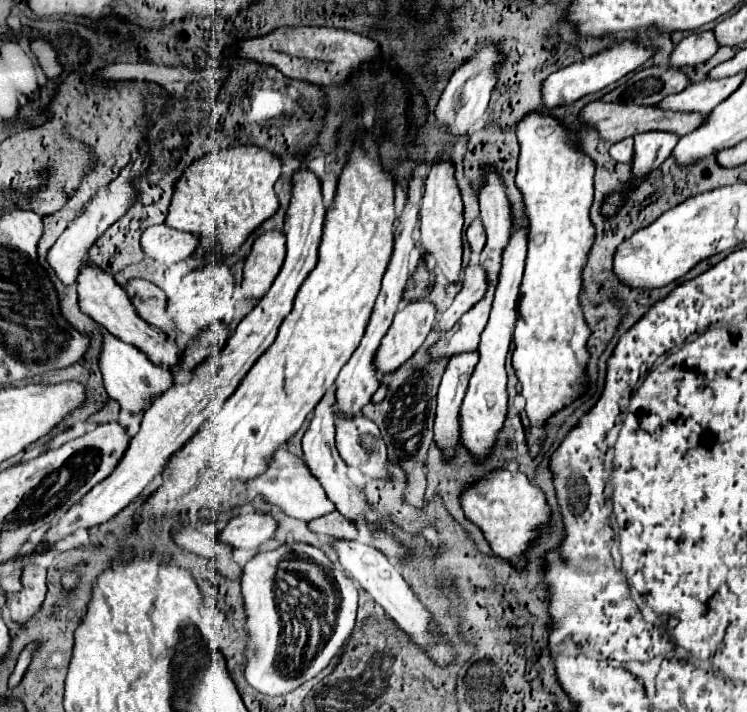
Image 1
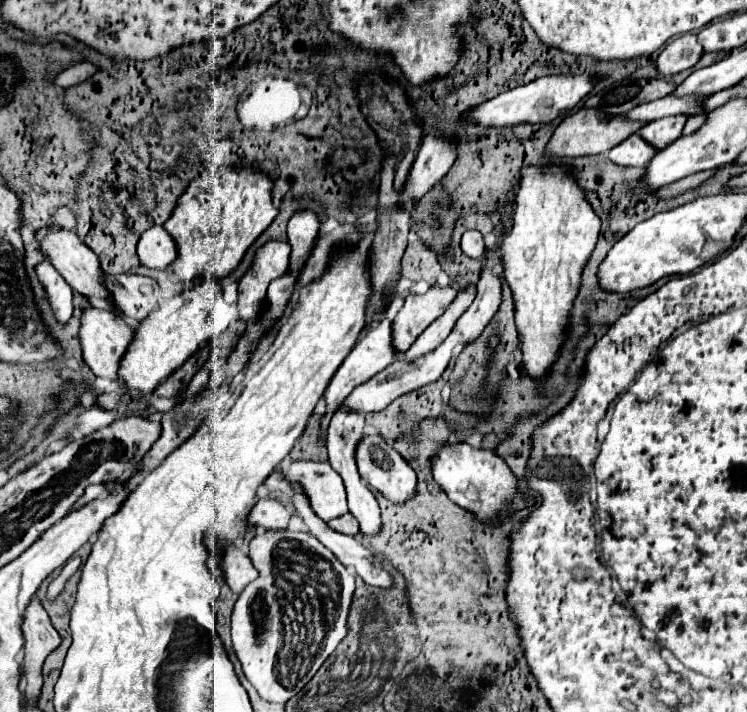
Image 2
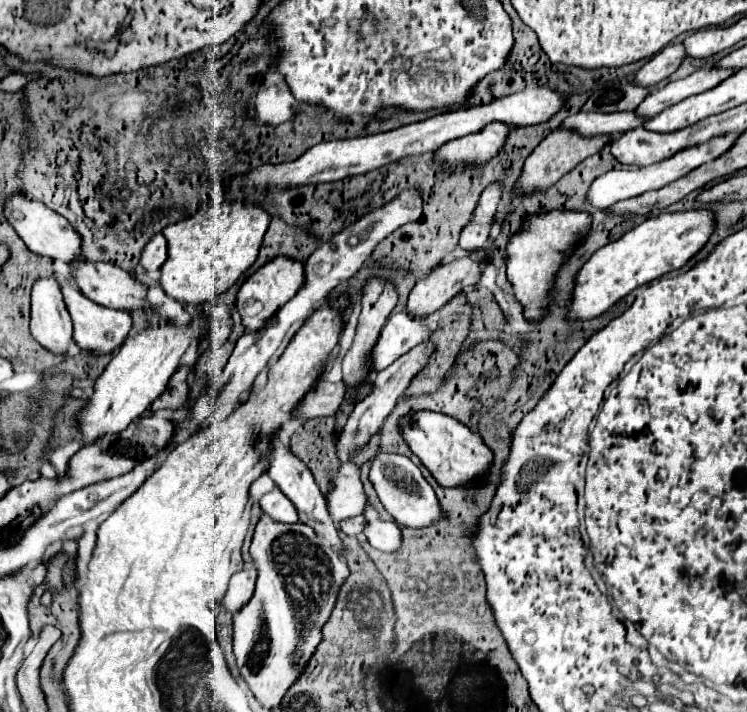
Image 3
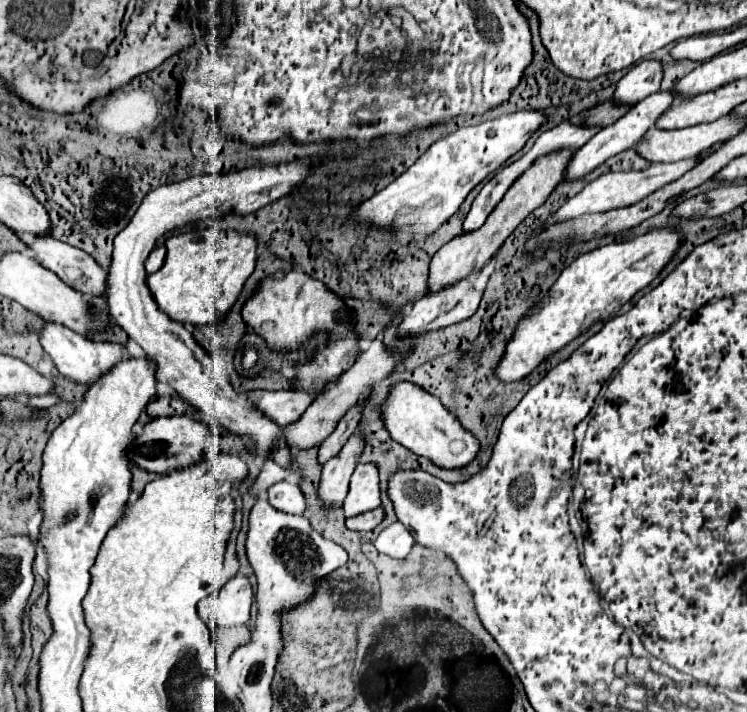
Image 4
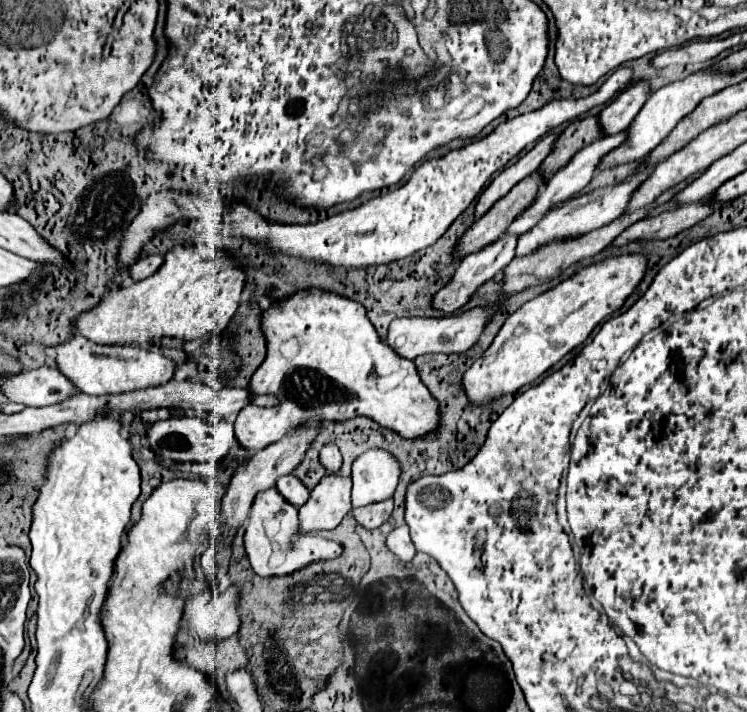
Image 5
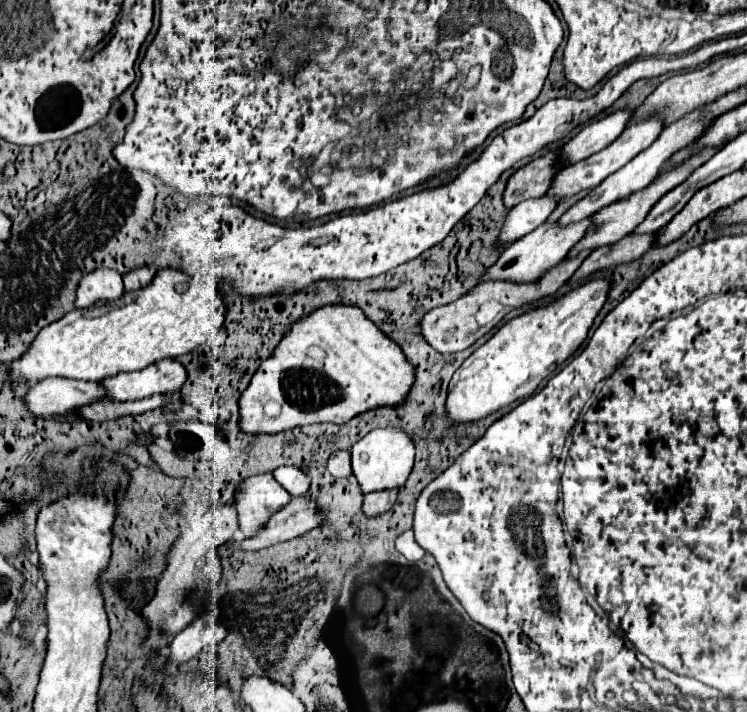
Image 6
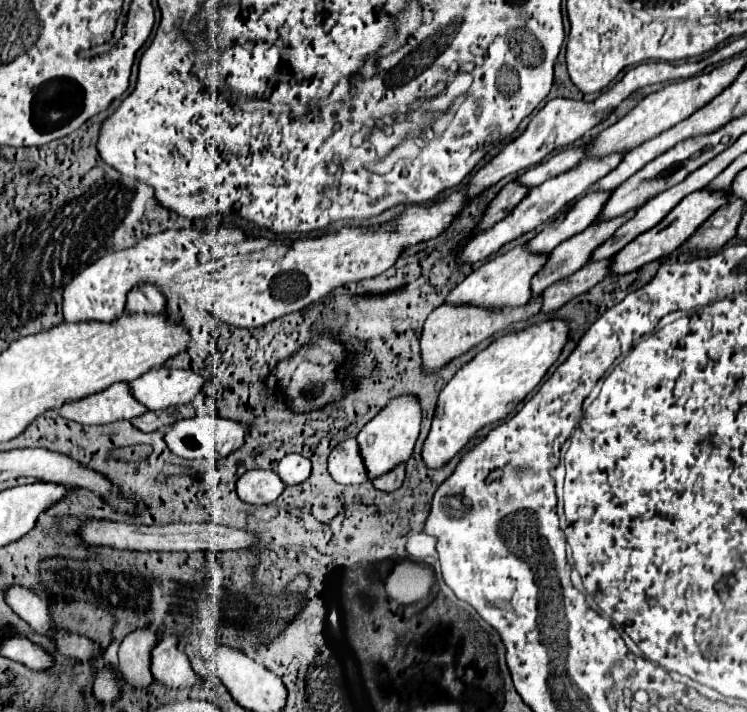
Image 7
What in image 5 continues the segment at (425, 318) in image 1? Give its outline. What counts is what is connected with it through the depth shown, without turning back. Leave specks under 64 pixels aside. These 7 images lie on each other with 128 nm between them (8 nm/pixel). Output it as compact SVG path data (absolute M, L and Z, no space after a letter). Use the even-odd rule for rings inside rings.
M534 172L532 176L518 182L504 198L500 198L476 224L464 234L464 240L460 240L460 248L456 256L464 258L466 254L478 252L484 248L484 244L490 244L492 240L498 240L500 234L506 232L506 228L514 222L514 218L532 204L538 188L542 186L540 174Z

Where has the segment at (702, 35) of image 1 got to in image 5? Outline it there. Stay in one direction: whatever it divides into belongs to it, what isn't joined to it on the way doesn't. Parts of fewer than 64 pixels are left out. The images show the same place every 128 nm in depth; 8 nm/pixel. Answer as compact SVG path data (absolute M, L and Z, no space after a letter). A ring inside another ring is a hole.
M638 82L628 86L622 94L618 94L612 102L604 106L604 110L598 116L600 130L604 136L614 136L628 128L628 124L634 120L634 116L644 106L644 100L648 100L650 88L646 82Z

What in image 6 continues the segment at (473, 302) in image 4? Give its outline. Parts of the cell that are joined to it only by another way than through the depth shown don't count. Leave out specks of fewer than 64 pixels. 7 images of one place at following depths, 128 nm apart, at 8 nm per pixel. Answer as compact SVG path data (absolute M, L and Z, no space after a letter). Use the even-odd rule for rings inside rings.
M544 196L544 198L520 202L518 206L510 208L506 216L506 224L504 224L504 234L500 236L500 250L508 248L508 244L526 236L534 228L538 228L550 216L556 204L558 204L556 198Z

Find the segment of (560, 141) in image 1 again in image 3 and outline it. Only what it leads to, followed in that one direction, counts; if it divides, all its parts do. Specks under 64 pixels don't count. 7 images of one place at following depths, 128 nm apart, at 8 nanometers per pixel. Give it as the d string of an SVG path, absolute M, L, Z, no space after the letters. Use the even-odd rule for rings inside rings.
M552 210L552 212L530 218L524 224L522 232L508 240L506 274L514 286L516 298L520 302L524 302L526 316L532 316L532 320L536 320L536 316L540 316L540 300L544 300L544 296L548 294L548 284L552 284L554 272L558 272L560 264L564 262L564 256L568 256L568 248L572 248L572 244L576 244L576 240L580 240L580 236L584 236L584 232L588 232L590 222L592 220L590 220L588 212Z

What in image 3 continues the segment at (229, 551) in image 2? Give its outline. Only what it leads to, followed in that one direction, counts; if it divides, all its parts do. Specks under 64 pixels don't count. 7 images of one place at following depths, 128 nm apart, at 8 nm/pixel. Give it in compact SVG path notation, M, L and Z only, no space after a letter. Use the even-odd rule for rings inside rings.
M248 564L248 566L244 566L244 570L236 572L230 578L226 596L222 598L222 608L228 610L230 614L240 612L240 608L244 608L254 594L254 582L256 582L256 568L254 566Z

